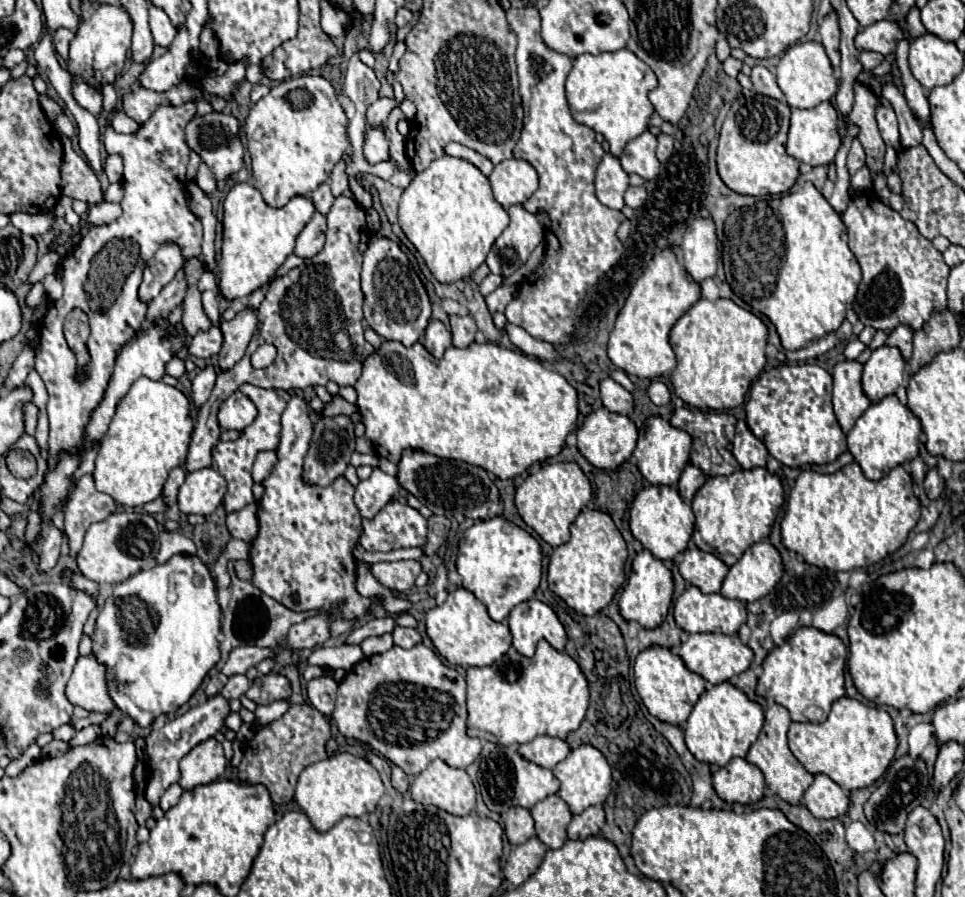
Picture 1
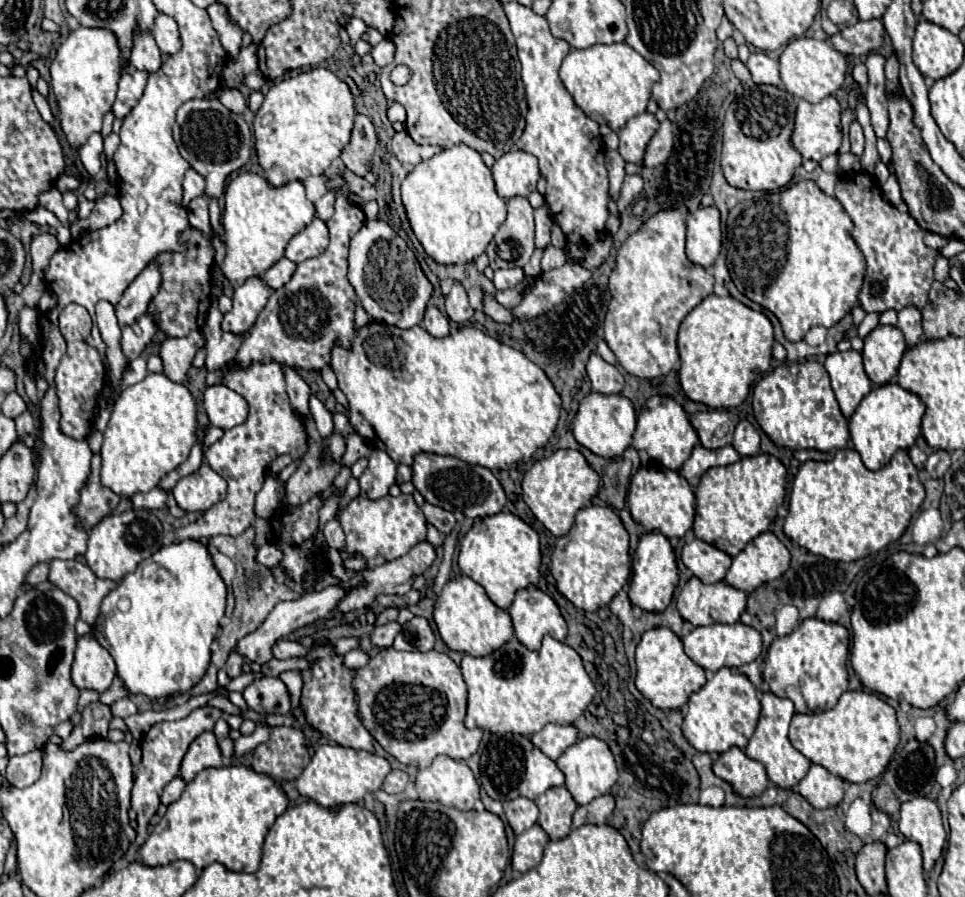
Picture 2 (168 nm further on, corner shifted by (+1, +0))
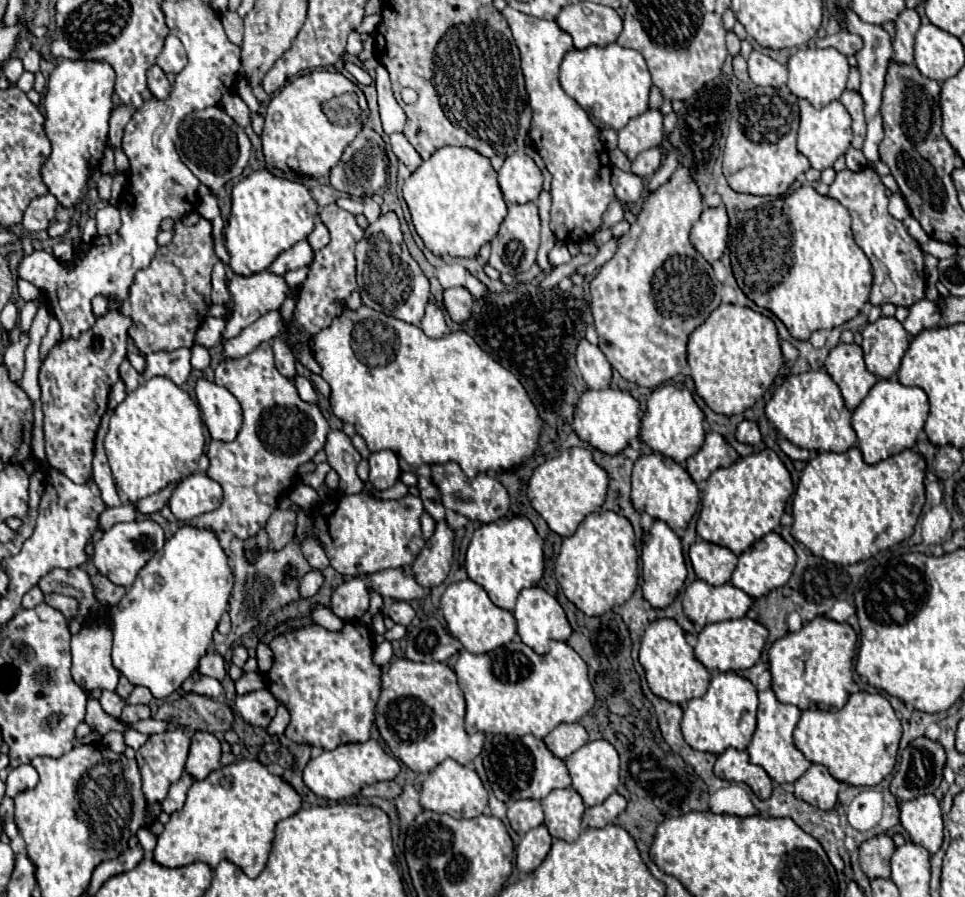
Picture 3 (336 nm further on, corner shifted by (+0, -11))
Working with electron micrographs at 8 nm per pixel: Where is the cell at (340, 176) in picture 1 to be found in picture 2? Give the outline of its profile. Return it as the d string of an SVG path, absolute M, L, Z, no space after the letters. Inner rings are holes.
M327 192L319 202L315 202L317 208L317 218L321 218L323 222L327 222L333 216L333 202L335 202L335 192Z

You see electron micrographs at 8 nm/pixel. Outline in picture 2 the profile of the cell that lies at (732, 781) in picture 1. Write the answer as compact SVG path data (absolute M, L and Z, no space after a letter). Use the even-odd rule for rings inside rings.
M737 746L717 756L713 764L713 772L719 778L727 780L739 796L759 796L769 786L765 766L749 758Z

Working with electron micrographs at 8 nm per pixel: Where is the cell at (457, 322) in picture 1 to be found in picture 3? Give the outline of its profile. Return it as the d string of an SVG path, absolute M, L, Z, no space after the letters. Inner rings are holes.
M454 287L444 291L444 307L454 323L464 323L472 315L472 305L474 299L464 287Z

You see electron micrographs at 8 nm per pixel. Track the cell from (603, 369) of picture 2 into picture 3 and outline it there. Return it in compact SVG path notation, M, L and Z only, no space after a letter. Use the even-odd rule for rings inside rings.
M584 339L578 345L576 361L578 361L578 369L590 389L608 389L612 385L612 367L596 345L590 345Z

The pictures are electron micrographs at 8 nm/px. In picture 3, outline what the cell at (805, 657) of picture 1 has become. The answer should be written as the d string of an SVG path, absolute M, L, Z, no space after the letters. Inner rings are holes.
M816 617L800 631L778 639L768 651L772 691L776 693L776 699L780 703L792 703L800 711L840 711L854 685L852 661L856 641L856 631L848 623L836 623L826 617Z

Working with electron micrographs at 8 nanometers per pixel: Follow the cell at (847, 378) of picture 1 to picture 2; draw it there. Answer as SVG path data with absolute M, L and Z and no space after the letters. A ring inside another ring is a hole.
M847 350L847 352L833 352L825 360L825 370L831 376L831 386L841 406L841 412L849 418L863 396L867 396L873 388L873 382L863 370L861 352Z

